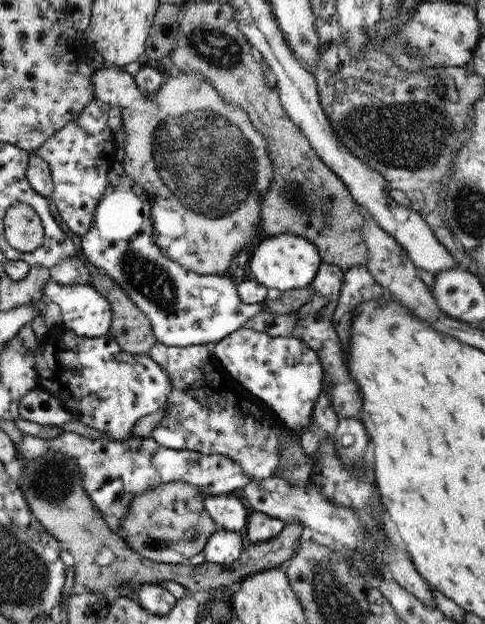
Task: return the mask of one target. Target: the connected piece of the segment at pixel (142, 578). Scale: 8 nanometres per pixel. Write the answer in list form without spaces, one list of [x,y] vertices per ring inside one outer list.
[[[49,450],[42,459],[25,459],[23,467],[24,476],[19,489],[28,507],[46,531],[72,553],[78,567],[75,571],[76,586],[83,586],[92,594],[111,594],[118,585],[128,581],[134,581],[137,585],[174,581],[195,595],[220,591],[225,586],[242,581],[250,573],[287,564],[298,551],[300,535],[305,528],[300,520],[286,523],[276,537],[266,542],[247,544],[242,555],[232,565],[216,565],[207,560],[201,565],[157,562],[134,553],[124,537],[110,528],[107,518],[99,513],[84,489],[84,480],[74,457]]]

